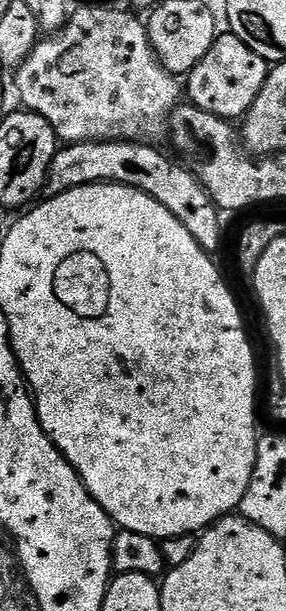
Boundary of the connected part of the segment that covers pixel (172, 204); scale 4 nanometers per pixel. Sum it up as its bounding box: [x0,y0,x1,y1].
[41,140,223,253]

